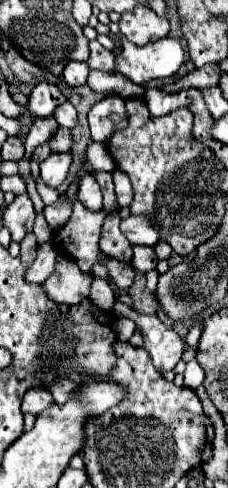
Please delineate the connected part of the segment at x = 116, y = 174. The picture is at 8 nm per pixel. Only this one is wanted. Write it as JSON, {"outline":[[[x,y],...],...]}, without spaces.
{"outline":[[[117,168],[112,172],[112,177],[119,207],[130,205],[133,200],[133,189],[129,178]]]}

